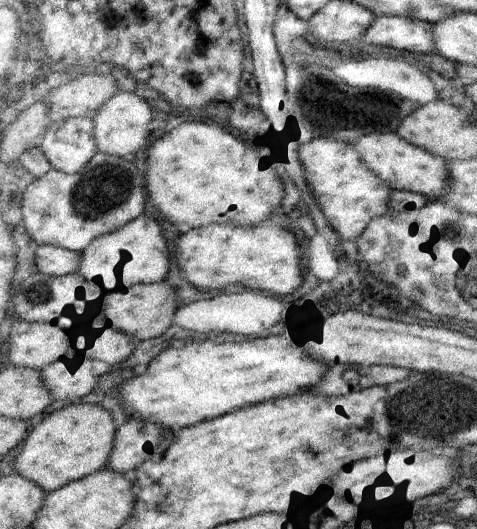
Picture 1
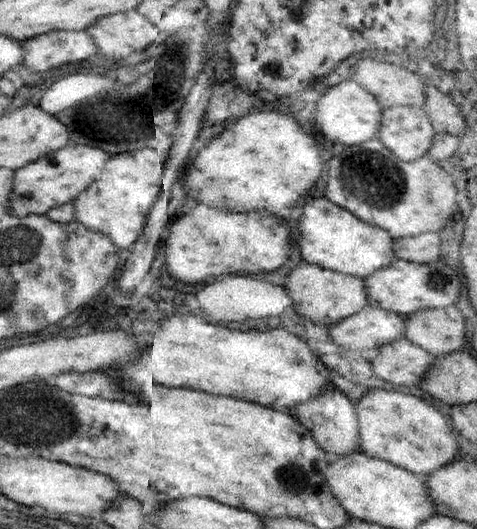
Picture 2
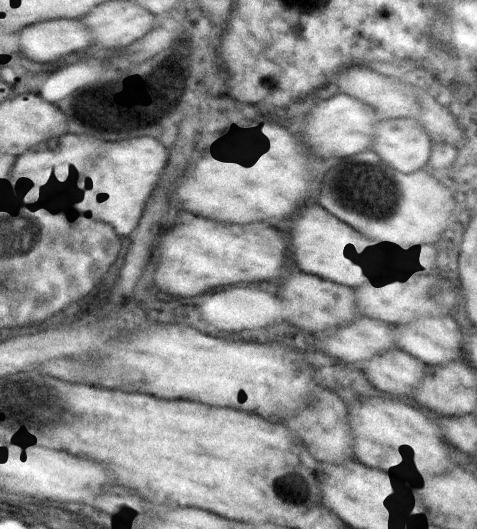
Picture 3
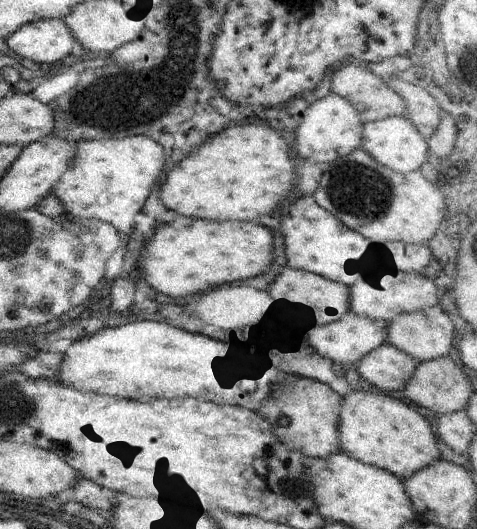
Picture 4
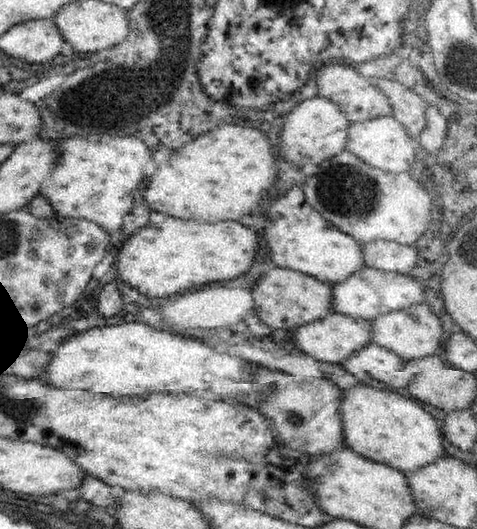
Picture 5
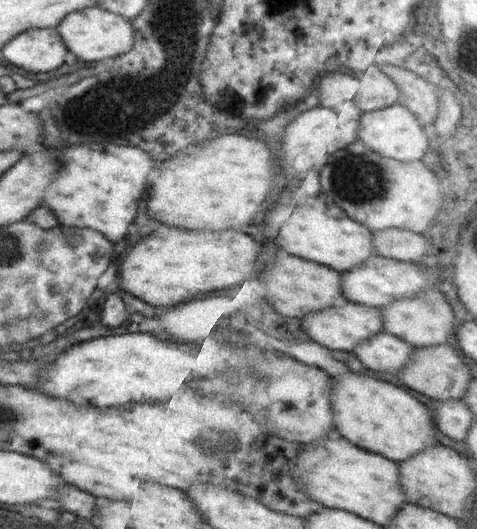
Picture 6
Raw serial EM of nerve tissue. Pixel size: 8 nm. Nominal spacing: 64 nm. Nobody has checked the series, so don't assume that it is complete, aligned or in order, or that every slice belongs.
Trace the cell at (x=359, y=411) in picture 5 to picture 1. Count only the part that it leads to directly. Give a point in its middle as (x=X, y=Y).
(x=74, y=442)

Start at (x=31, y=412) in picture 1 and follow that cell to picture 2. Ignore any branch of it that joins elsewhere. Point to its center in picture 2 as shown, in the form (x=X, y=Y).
(x=456, y=378)

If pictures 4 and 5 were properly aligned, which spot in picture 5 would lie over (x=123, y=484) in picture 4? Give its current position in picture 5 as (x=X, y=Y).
(x=133, y=483)

